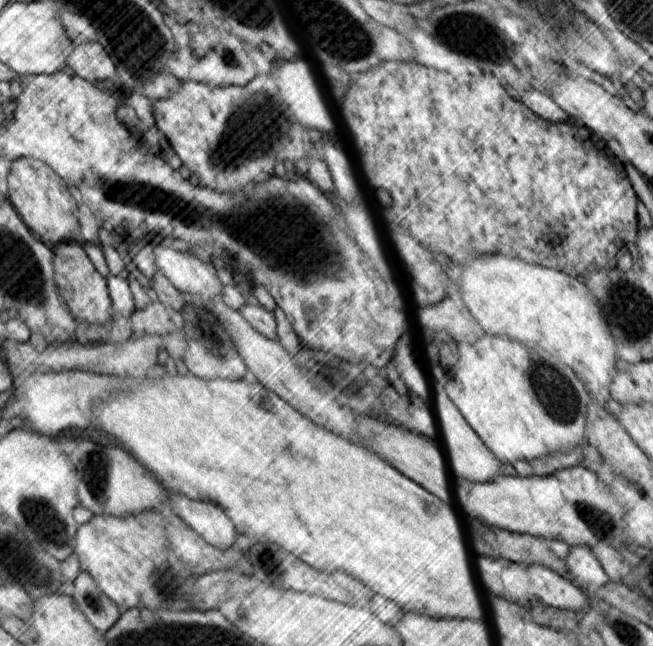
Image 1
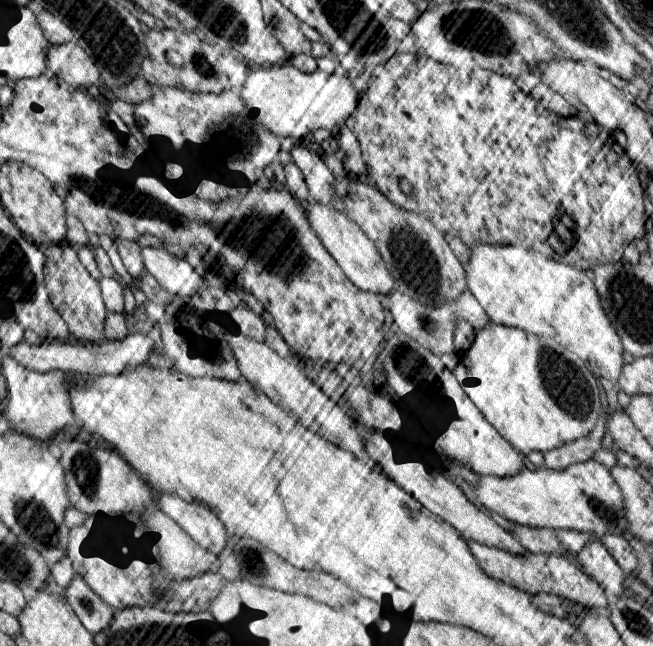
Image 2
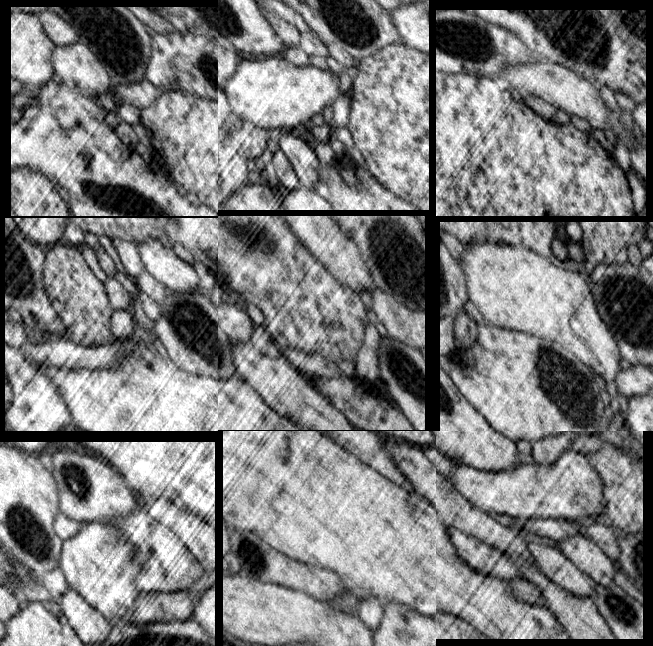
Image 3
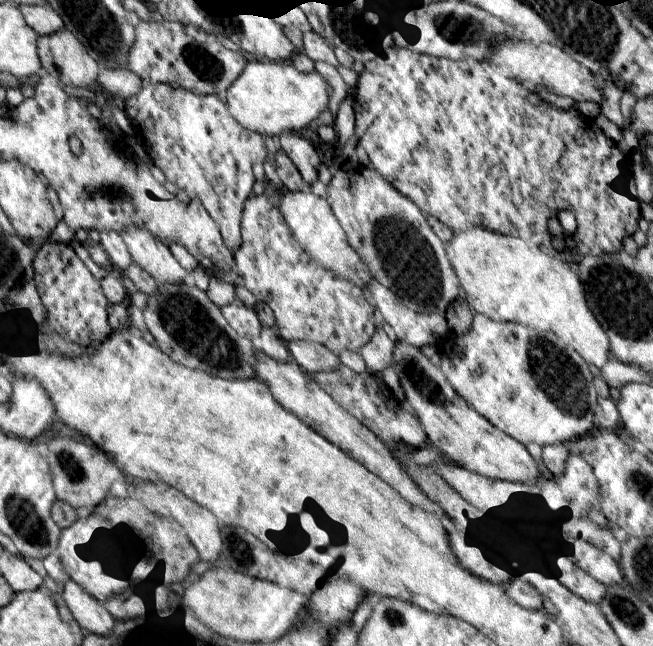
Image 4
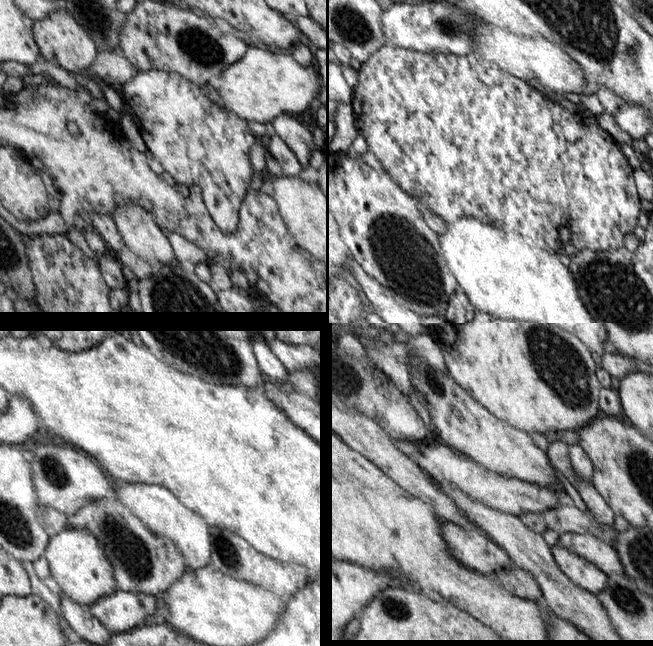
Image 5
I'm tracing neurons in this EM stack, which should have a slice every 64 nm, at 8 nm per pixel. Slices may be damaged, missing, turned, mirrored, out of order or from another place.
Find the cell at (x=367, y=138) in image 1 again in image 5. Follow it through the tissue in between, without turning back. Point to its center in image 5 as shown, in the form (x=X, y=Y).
(x=468, y=140)

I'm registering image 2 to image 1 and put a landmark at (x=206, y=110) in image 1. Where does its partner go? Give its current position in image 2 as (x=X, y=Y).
(x=186, y=117)

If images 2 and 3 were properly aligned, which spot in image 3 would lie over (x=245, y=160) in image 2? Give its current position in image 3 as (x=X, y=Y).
(x=238, y=154)

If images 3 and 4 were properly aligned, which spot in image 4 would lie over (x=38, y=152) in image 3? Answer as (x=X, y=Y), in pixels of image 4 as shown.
(x=27, y=146)

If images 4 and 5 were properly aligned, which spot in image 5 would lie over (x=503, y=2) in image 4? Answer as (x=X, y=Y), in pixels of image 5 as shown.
(x=505, y=2)

